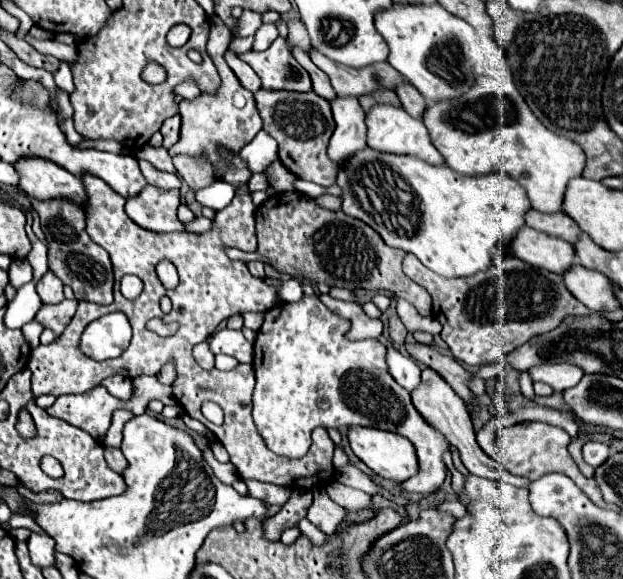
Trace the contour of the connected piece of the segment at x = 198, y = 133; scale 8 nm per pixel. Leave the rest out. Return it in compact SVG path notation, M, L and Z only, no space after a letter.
M213 16L211 18L211 34L209 34L209 42L207 42L207 54L211 56L213 64L217 66L219 70L219 76L221 76L221 88L215 96L209 96L209 94L201 94L197 100L181 100L179 102L179 112L181 112L181 118L183 118L183 124L181 124L181 136L179 136L179 142L169 150L169 154L189 154L189 156L199 156L199 154L207 154L207 158L215 164L217 168L217 174L221 180L225 182L231 182L235 188L239 184L247 184L251 172L247 170L245 162L235 156L233 162L235 162L235 170L229 170L225 166L225 162L219 158L217 154L217 144L223 144L227 146L229 150L233 150L235 154L247 144L253 140L253 136L261 130L263 122L261 122L261 116L259 116L259 110L255 108L255 96L253 92L249 92L247 88L241 86L241 82L237 80L235 72L227 66L225 62L225 52L229 48L229 42L231 42L231 34L227 30L227 26L217 18Z

